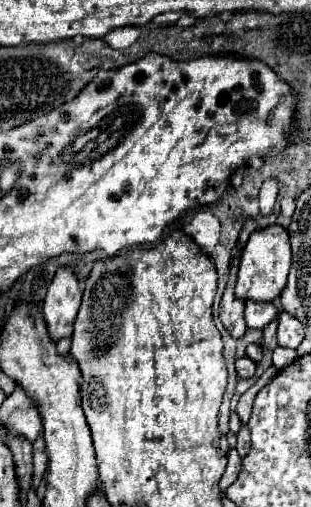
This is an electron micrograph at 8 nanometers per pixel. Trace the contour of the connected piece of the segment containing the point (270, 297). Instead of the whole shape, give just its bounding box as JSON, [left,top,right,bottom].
[235,224,291,302]

